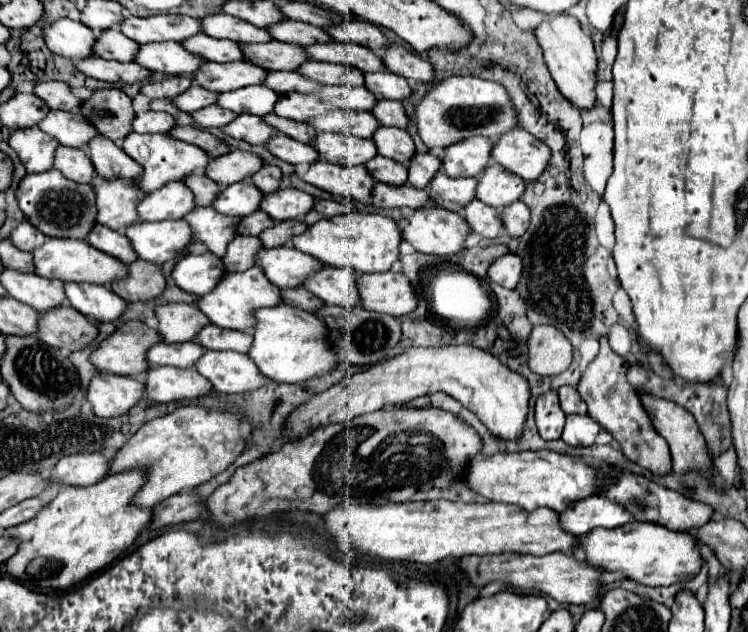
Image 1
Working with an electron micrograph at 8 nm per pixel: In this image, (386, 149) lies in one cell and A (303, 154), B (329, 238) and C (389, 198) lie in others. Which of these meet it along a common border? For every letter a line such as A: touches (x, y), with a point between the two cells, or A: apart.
A: apart
B: apart
C: apart

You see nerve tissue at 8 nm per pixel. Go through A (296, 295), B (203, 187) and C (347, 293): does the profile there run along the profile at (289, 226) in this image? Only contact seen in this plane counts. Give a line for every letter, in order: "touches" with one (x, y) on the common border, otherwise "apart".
A: apart
B: apart
C: apart

